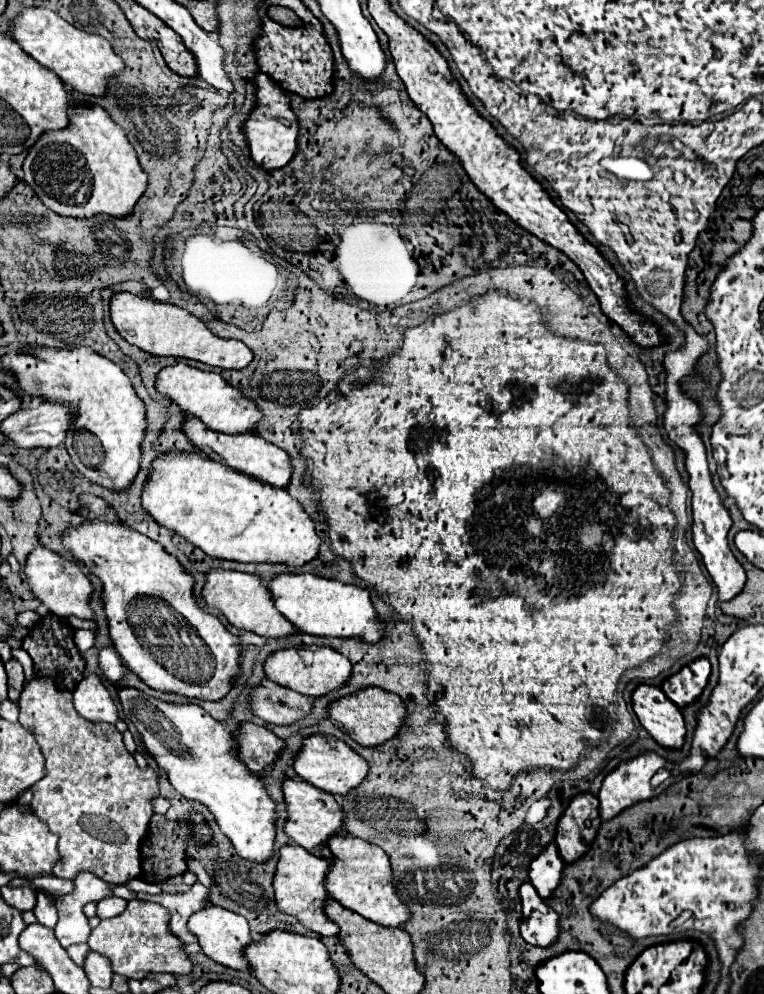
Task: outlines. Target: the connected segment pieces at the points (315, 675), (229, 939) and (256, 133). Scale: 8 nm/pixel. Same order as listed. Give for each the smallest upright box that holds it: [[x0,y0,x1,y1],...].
[[264,646,352,696],[188,906,252,970],[242,72,298,170]]

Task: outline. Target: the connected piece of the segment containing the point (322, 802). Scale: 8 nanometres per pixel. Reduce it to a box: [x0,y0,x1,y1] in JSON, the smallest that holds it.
[282,778,342,858]

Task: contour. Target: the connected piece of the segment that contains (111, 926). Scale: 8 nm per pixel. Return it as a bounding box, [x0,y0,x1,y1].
[88,900,192,978]

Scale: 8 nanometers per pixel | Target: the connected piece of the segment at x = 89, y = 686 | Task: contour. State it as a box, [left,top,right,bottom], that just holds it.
[74,676,118,722]

